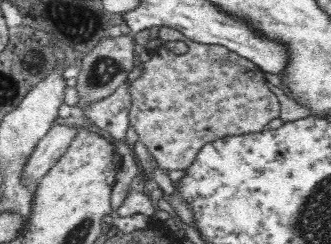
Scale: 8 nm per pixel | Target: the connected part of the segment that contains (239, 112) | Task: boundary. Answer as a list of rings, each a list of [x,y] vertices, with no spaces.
[[[160,27],[158,32],[160,33],[159,38],[163,42],[180,40],[187,44],[188,50],[184,54],[174,54],[174,52],[170,52],[167,48],[155,49],[152,53],[151,59],[144,62],[145,71],[143,74],[136,80],[132,81],[132,86],[130,86],[132,106],[130,106],[129,123],[136,129],[139,135],[139,140],[144,144],[145,150],[155,159],[156,167],[159,167],[164,171],[185,170],[194,164],[198,152],[200,152],[206,144],[216,142],[216,140],[222,140],[222,138],[228,138],[228,136],[242,136],[246,134],[254,134],[254,132],[262,132],[265,130],[266,124],[268,124],[270,120],[279,118],[280,107],[278,97],[276,97],[274,92],[268,88],[270,84],[264,79],[264,72],[262,72],[253,62],[238,56],[235,52],[232,52],[229,48],[224,46],[195,42],[174,28]]]

